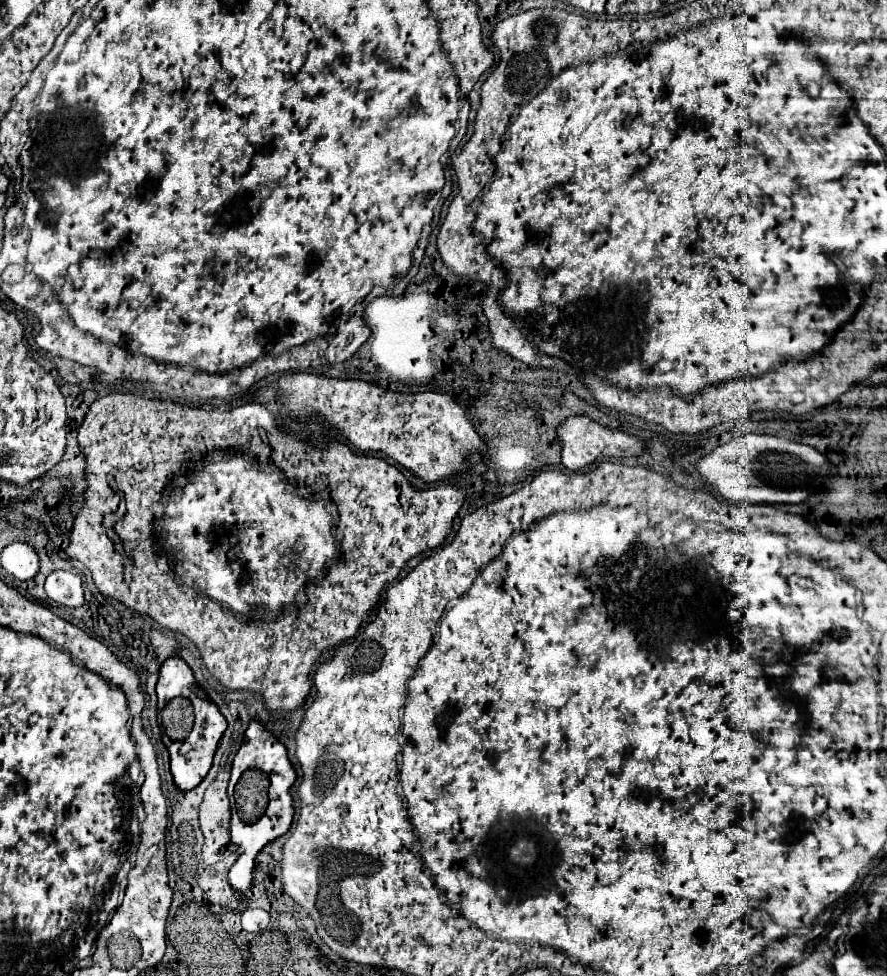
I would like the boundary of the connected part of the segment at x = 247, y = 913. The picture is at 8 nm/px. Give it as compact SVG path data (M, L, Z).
M245 909L241 915L241 925L247 933L261 933L269 925L269 913L263 909Z

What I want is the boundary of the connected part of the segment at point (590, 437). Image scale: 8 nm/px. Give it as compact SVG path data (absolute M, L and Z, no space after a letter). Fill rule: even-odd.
M581 415L567 417L563 423L559 423L557 435L561 439L563 465L571 471L581 471L583 467L587 467L603 457L633 457L633 455L641 455L641 451L643 451L643 443L639 439L635 439L633 435L627 435L623 431L611 431Z

